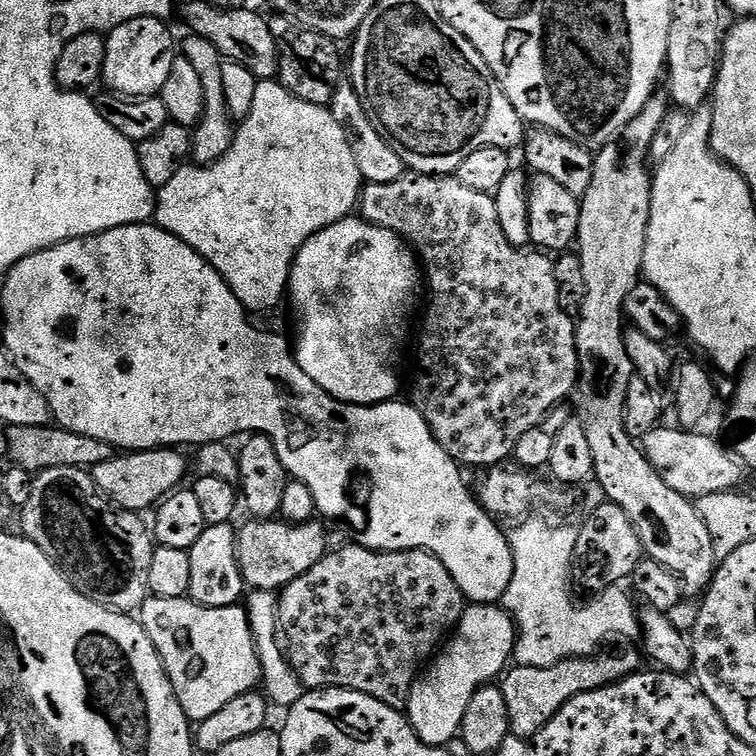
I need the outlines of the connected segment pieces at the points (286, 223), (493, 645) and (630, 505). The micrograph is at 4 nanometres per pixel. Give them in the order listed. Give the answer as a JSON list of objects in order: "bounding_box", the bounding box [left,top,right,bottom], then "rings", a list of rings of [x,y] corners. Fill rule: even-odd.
[{"bounding_box":[154,78,362,314],"rings":[[[276,78],[259,81],[255,86],[257,88],[252,92],[252,109],[241,124],[239,121],[232,137],[230,150],[221,160],[207,166],[201,166],[195,162],[185,163],[184,167],[178,170],[178,174],[174,174],[174,178],[170,178],[170,182],[166,182],[166,186],[162,186],[155,193],[156,211],[154,213],[155,223],[177,236],[182,242],[186,242],[186,246],[193,248],[204,261],[214,266],[214,270],[218,270],[218,274],[228,283],[232,293],[252,314],[264,312],[279,302],[280,295],[283,297],[287,293],[288,280],[292,276],[292,263],[296,261],[296,255],[302,250],[304,243],[314,238],[314,234],[326,230],[326,226],[339,220],[349,219],[357,211],[362,191],[362,177],[358,170],[358,162],[354,162],[350,142],[342,126],[334,122],[334,114],[331,110],[323,104],[302,102],[302,98],[290,94],[290,90],[286,90]]]},{"bounding_box":[406,603,516,746],"rings":[[[474,603],[465,607],[450,639],[423,669],[408,699],[406,715],[422,742],[448,746],[459,737],[462,718],[472,699],[509,667],[516,650],[516,637],[516,625],[503,607]]]},{"bounding_box":[574,91,718,598],"rings":[[[667,91],[653,92],[646,106],[627,124],[618,139],[595,153],[594,178],[590,182],[590,190],[580,200],[578,234],[574,244],[577,249],[580,247],[578,255],[582,262],[582,274],[586,277],[586,298],[582,302],[582,310],[576,320],[576,345],[580,363],[578,419],[582,422],[582,430],[586,430],[586,442],[590,445],[590,455],[594,458],[595,483],[606,497],[607,503],[622,506],[626,518],[630,518],[634,526],[634,534],[638,534],[643,555],[649,560],[666,566],[666,570],[670,570],[680,579],[683,591],[689,597],[696,598],[711,584],[718,567],[710,531],[699,516],[695,503],[669,484],[667,479],[661,476],[655,466],[648,461],[645,449],[641,445],[641,449],[636,445],[639,443],[626,430],[624,421],[626,394],[634,375],[630,354],[626,354],[624,341],[626,331],[624,303],[630,290],[634,290],[634,286],[641,279],[644,270],[654,175],[653,169],[651,167],[648,169],[648,164],[650,165],[654,134],[658,134],[658,126],[662,126],[669,111],[670,101]]]}]

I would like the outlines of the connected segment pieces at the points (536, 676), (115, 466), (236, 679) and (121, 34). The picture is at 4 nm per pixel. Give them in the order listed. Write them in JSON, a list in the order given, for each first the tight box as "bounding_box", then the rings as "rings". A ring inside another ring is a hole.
[{"bounding_box":[502,646,642,741],"rings":[[[620,646],[617,652],[601,651],[595,656],[581,656],[578,660],[563,660],[562,663],[554,665],[552,668],[535,668],[534,666],[512,666],[503,673],[502,691],[506,698],[506,710],[508,711],[508,727],[511,735],[516,736],[520,740],[531,741],[539,734],[550,722],[550,718],[554,718],[554,714],[558,714],[558,710],[562,710],[562,706],[566,706],[566,702],[570,702],[570,698],[574,698],[578,694],[586,694],[590,690],[598,690],[605,688],[608,684],[615,684],[618,680],[625,680],[628,676],[633,676],[635,672],[641,671],[640,656],[642,660],[642,652],[636,646]]]},{"bounding_box":[92,448,186,512],"rings":[[[174,448],[136,450],[120,454],[92,468],[92,477],[101,493],[123,511],[144,512],[175,491],[186,474],[186,460]]]},{"bounding_box":[138,595,261,722],"rings":[[[149,595],[138,609],[138,619],[162,658],[174,694],[189,721],[199,722],[210,718],[210,714],[222,710],[226,702],[253,691],[261,683],[260,659],[252,637],[247,607],[231,604],[225,608],[203,608],[191,598],[158,598]]]},{"bounding_box":[103,16,178,98],"rings":[[[154,16],[134,18],[107,33],[104,45],[103,83],[109,84],[113,93],[125,98],[155,96],[166,86],[166,78],[170,74],[170,66],[174,66],[178,55],[178,44],[172,41],[172,32],[163,19]]]}]

